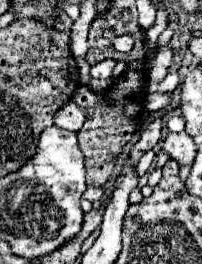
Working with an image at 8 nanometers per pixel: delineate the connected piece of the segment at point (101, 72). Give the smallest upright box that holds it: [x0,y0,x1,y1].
[90,60,116,80]

